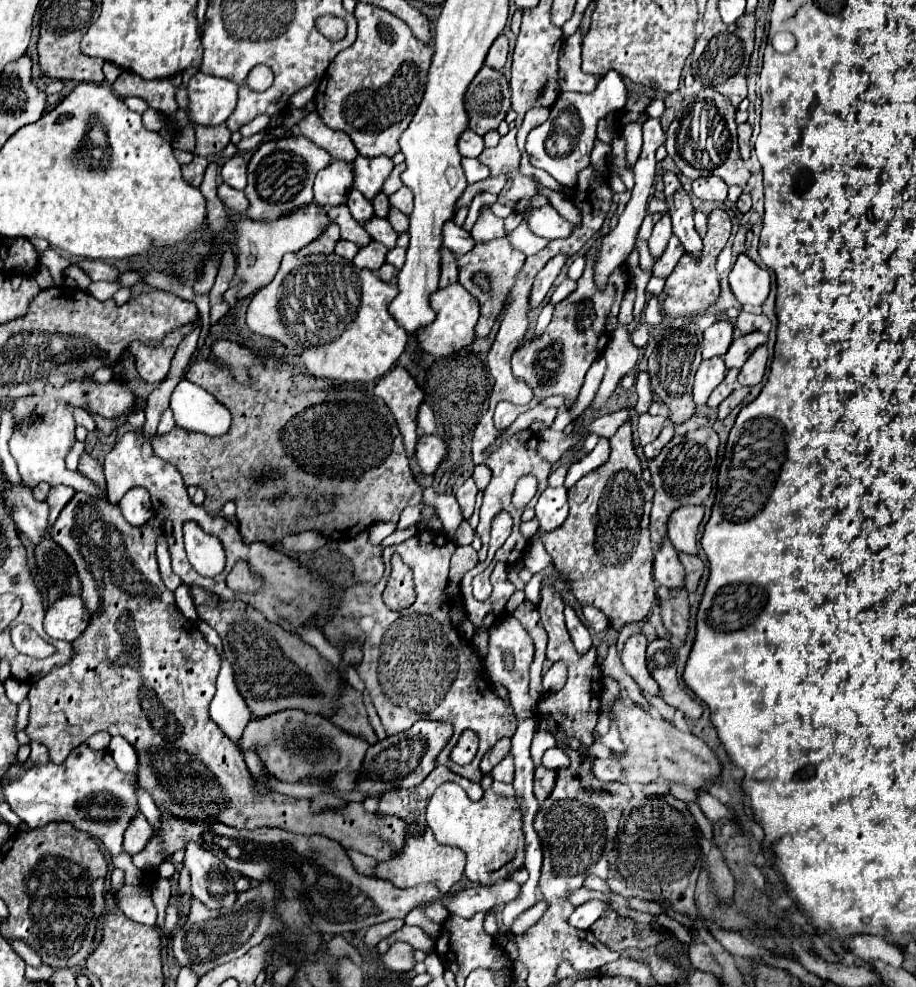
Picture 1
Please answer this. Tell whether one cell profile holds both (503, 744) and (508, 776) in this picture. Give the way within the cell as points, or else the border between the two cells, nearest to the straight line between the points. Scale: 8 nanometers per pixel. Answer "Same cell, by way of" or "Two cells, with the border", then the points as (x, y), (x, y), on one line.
Two cells, with the border (490, 774), (501, 762), (503, 762), (503, 760), (509, 754), (511, 754)

